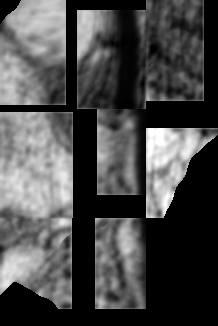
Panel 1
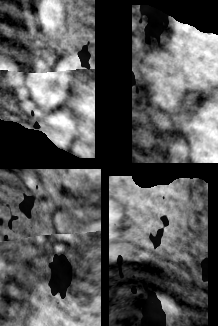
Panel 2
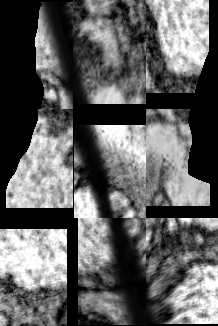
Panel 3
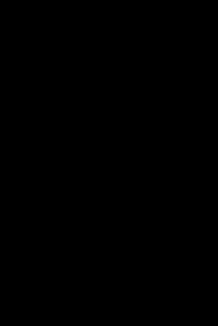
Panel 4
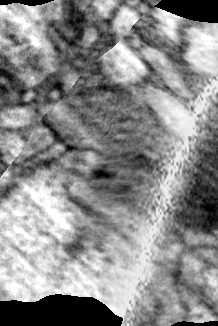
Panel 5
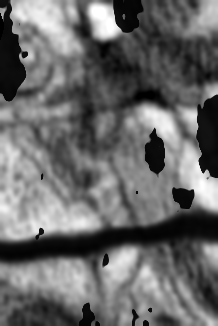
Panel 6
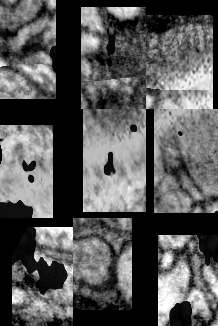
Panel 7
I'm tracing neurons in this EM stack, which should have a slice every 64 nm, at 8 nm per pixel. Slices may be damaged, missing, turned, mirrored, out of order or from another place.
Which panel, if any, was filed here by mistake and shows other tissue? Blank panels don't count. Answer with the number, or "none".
none

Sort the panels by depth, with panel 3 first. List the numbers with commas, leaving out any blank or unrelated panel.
3, 2, 5, 6, 7, 1

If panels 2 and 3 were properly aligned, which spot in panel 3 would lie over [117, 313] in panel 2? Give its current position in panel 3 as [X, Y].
[89, 43]

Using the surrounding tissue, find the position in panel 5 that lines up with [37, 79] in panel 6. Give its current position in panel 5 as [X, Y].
[190, 262]

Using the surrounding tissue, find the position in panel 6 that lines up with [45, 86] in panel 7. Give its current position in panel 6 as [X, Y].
[25, 145]

